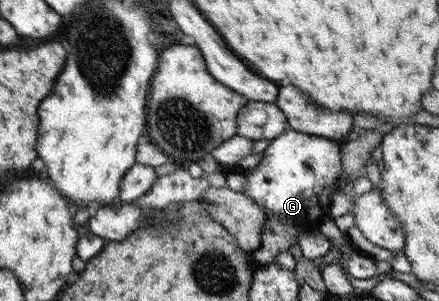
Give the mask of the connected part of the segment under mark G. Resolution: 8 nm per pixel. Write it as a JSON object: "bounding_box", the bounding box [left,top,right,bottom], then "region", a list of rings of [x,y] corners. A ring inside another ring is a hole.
{"bounding_box":[242,128,342,271],"region":[[[289,128],[270,140],[262,154],[259,163],[245,174],[242,191],[266,211],[258,248],[247,255],[251,271],[275,261],[277,252],[288,251],[290,243],[295,243],[298,235],[318,231],[318,225],[325,218],[330,218],[330,197],[339,189],[338,177],[342,172],[339,145],[334,140]]]}

